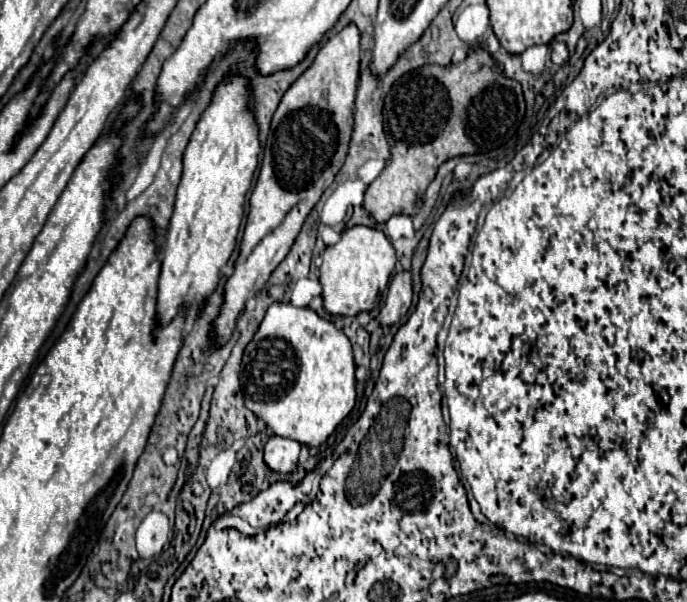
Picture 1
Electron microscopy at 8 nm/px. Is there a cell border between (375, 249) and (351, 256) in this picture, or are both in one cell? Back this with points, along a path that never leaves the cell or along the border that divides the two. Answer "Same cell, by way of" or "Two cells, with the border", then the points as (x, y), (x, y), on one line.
Same cell, by way of (362, 248)

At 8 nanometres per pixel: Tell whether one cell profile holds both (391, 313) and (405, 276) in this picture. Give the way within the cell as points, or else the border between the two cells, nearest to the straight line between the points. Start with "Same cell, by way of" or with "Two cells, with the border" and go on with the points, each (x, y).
Same cell, by way of (394, 295)

